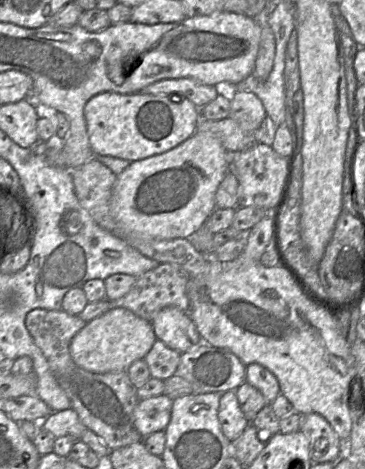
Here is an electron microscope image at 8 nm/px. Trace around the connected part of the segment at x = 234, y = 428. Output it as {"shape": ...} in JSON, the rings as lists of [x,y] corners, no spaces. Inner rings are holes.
{"shape":[[[235,391],[221,394],[218,420],[223,435],[230,442],[235,441],[250,424],[240,408]]]}

